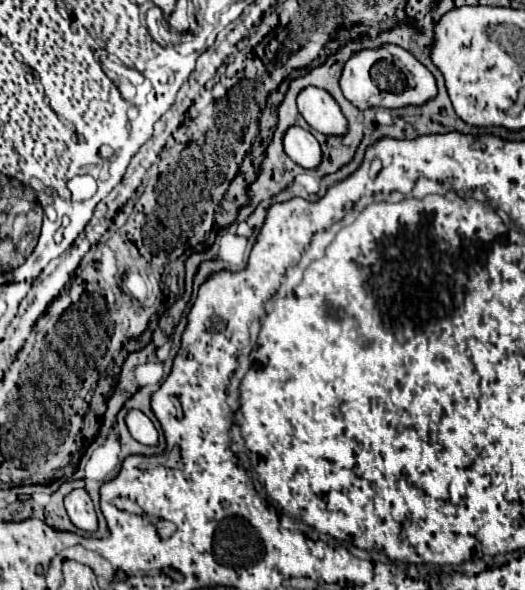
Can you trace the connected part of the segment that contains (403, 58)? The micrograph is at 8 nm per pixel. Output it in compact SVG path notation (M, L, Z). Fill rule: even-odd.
M384 43L378 49L360 49L346 61L340 77L344 97L358 109L368 107L404 107L422 105L436 95L434 75L406 49Z

